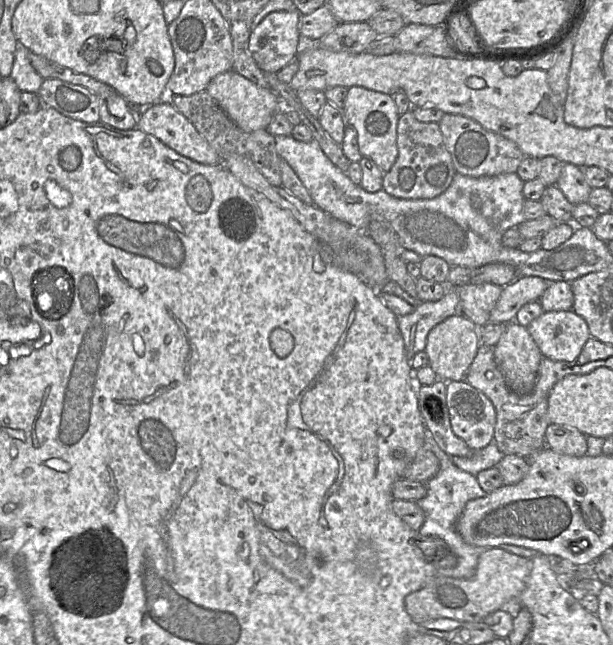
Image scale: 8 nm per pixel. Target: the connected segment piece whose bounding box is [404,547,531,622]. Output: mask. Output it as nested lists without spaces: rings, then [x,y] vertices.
[[[502,547],[488,548],[481,552],[475,574],[472,577],[437,576],[420,590],[408,595],[404,605],[414,617],[414,621],[425,621],[435,617],[448,616],[455,617],[458,621],[483,622],[487,615],[500,609],[508,611],[515,617],[519,610],[517,598],[524,590],[530,572],[531,559],[512,554]]]

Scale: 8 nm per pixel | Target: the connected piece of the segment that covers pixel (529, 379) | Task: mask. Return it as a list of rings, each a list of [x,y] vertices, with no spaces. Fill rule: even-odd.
[[[514,320],[507,323],[493,348],[496,365],[507,387],[519,395],[529,394],[536,384],[544,356],[527,328]]]

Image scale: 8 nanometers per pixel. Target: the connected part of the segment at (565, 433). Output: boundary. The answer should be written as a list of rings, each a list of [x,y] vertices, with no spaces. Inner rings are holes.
[[[549,424],[545,434],[545,444],[559,454],[575,457],[587,455],[586,435],[565,425]]]

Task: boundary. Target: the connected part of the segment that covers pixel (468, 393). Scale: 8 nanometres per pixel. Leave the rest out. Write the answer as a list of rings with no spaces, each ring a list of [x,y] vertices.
[[[466,380],[447,381],[446,401],[451,427],[471,450],[480,450],[494,440],[496,410],[490,399]]]

